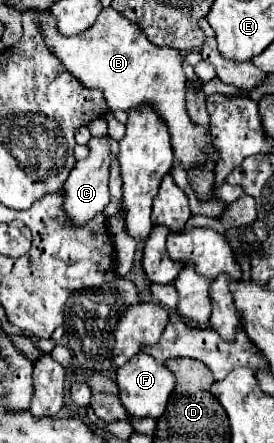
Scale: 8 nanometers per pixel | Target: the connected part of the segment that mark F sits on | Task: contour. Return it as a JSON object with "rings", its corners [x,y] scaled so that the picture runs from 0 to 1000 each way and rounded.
{"rings":[[[496,797],[453,828],[423,833],[423,865],[438,878],[438,901],[445,901],[445,910],[474,937],[496,937],[496,941],[540,941],[547,937],[547,941],[577,946],[606,928],[613,901],[635,887],[642,851],[606,824],[577,819],[547,801]]]}

